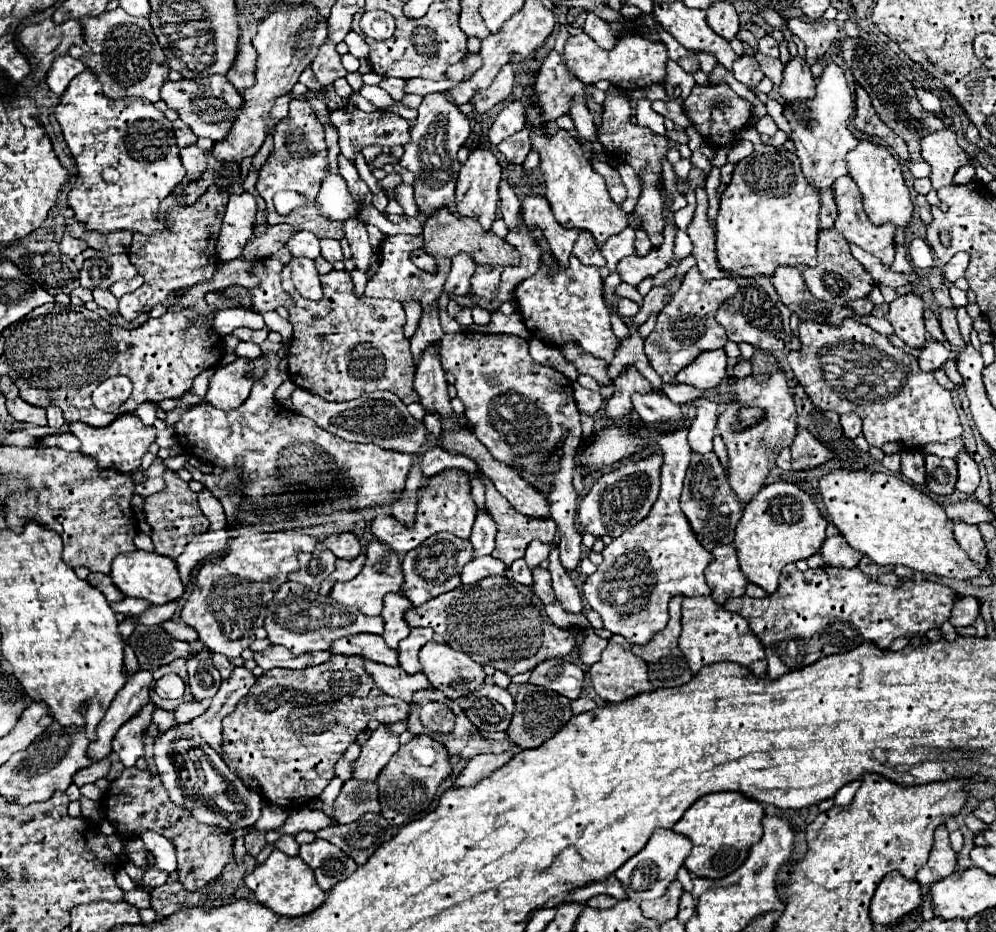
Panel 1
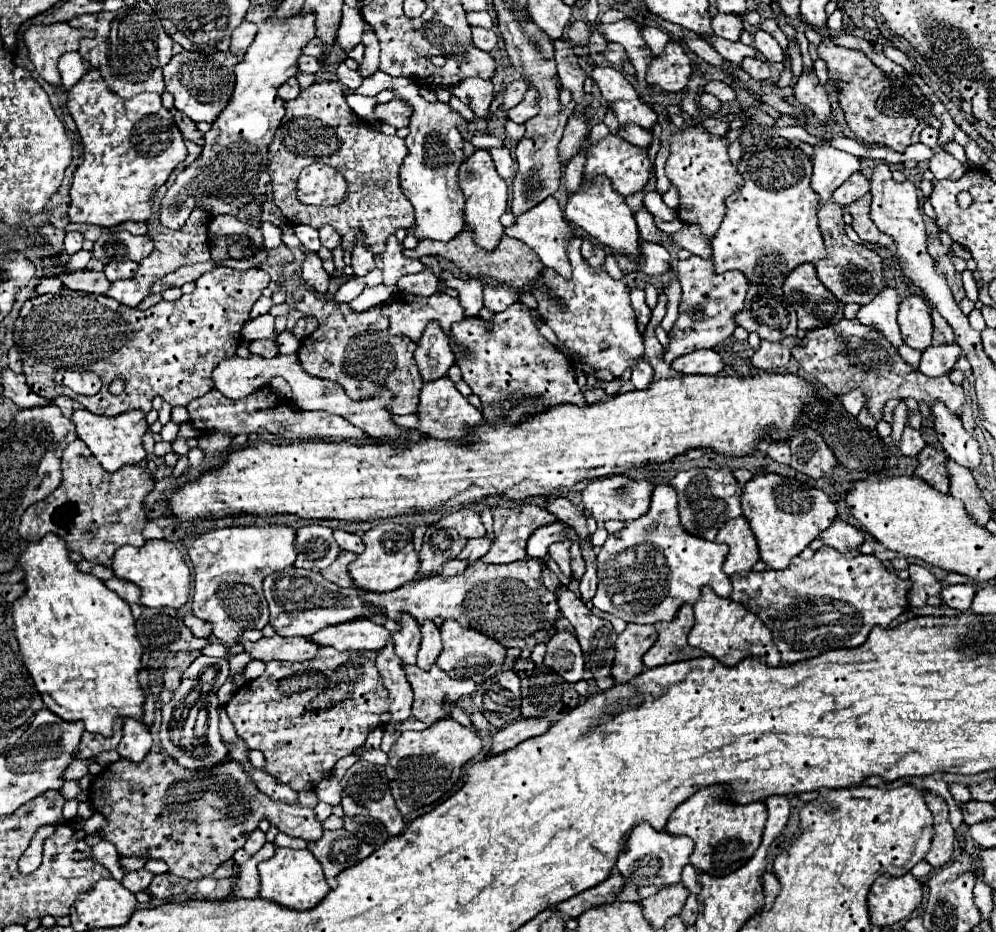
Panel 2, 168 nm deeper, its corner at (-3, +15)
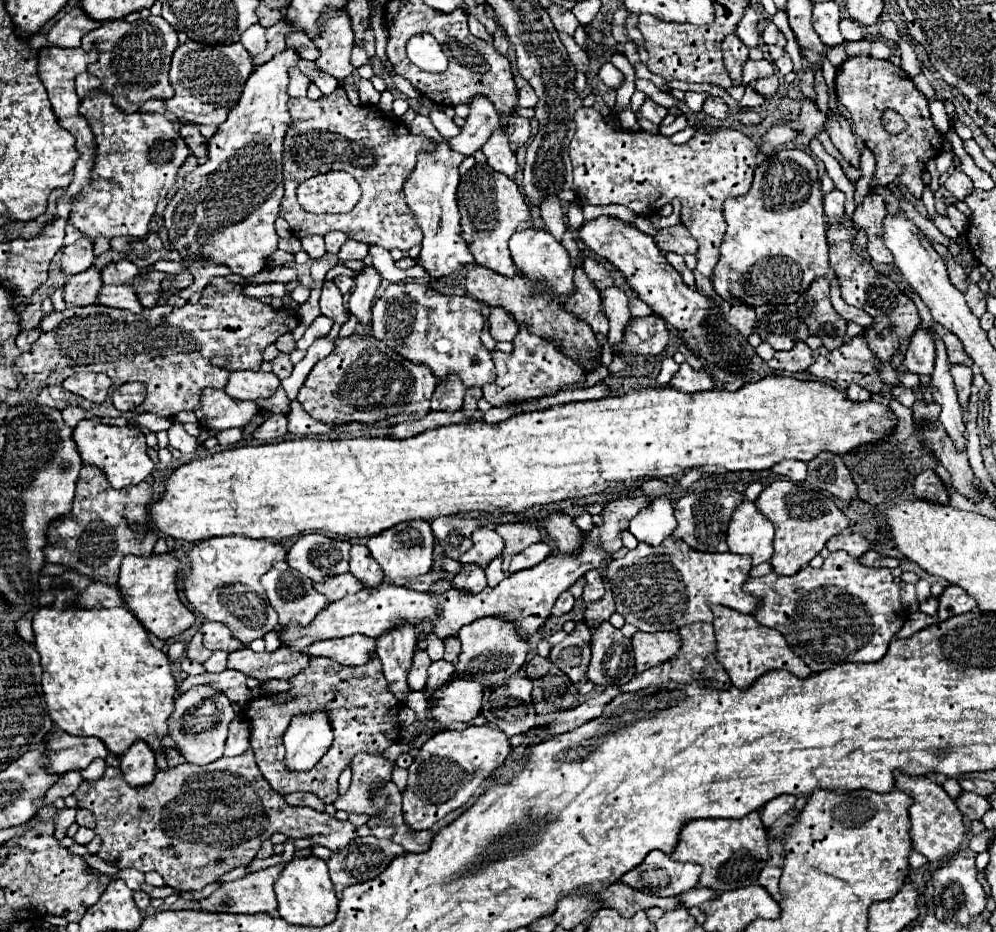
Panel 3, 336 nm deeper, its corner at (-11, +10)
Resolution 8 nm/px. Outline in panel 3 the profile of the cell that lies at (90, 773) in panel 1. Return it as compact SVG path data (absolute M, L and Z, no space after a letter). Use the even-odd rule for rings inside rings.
M78 770L62 774L62 776L58 778L58 782L46 792L46 798L42 798L42 802L34 802L34 806L40 810L42 806L54 804L56 798L66 798L66 796L70 796L70 794L80 786L80 782L82 782L82 776L80 776Z

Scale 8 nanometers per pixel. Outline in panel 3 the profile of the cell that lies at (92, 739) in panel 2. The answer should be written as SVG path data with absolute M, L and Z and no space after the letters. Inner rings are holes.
M54 728L48 736L46 736L46 754L50 758L50 766L46 766L46 770L50 770L52 774L64 774L70 770L84 770L94 758L106 758L110 752L106 750L106 746L102 742L98 742L96 738L88 738L88 736L70 736L64 730Z

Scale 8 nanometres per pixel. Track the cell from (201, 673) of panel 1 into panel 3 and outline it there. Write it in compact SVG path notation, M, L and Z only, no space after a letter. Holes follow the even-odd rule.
M192 686L188 692L176 698L174 712L168 718L168 728L170 728L170 736L178 744L178 750L186 758L186 762L206 766L222 756L228 736L228 724L234 720L234 716L236 714L232 710L232 702L216 688Z

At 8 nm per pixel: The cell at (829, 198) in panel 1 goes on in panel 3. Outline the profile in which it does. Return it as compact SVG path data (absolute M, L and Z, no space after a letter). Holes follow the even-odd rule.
M856 56L848 58L838 68L836 96L838 102L848 110L856 136L862 138L864 144L874 152L878 162L876 178L880 180L880 184L888 186L890 182L900 178L904 186L912 192L912 196L920 200L924 190L922 172L926 168L926 162L942 152L942 140L944 140L944 136L932 122L928 100L924 98L924 94L916 90L916 86L900 66L894 66L888 60L876 60L872 56ZM888 108L902 114L902 118L908 122L908 128L896 136L888 134L880 124L882 112Z

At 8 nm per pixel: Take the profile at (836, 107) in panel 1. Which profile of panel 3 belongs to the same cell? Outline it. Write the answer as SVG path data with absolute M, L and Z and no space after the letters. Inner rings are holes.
M838 190L824 196L824 212L826 212L830 222L842 220L842 216L844 216L844 200L846 200L844 194L838 192Z

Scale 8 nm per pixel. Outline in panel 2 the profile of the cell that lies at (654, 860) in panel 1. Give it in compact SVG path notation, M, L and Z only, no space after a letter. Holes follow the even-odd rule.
M640 823L634 827L624 851L618 857L618 873L632 881L634 885L674 885L680 881L682 867L688 863L688 857L694 849L694 841L686 835L672 835L668 831L656 831L650 823Z

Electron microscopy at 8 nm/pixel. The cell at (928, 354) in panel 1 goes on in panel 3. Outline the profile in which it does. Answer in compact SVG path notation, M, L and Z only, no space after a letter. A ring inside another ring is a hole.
M952 366L954 384L958 390L958 402L964 412L968 412L968 400L970 400L970 386L972 386L972 370L968 366Z

